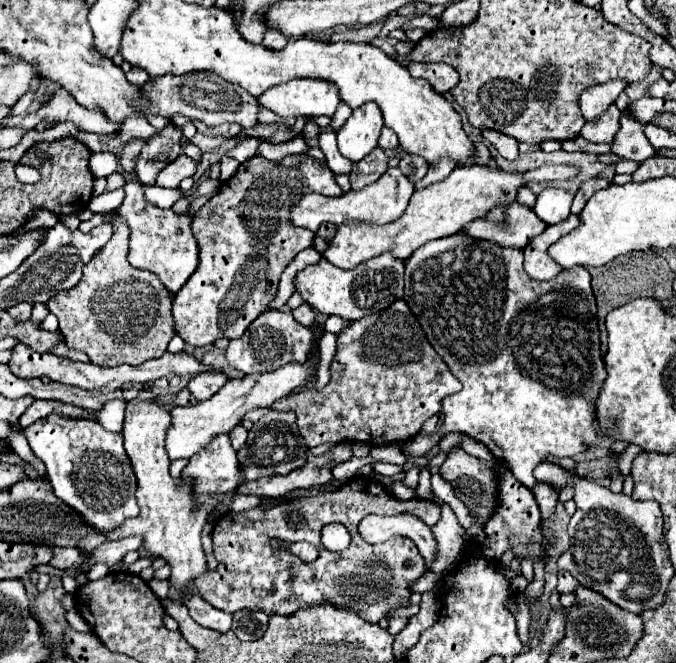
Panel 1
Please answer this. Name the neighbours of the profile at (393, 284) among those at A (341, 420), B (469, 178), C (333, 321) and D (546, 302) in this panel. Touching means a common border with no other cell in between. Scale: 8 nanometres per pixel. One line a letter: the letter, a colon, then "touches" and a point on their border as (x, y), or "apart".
A: touches (377, 312)
B: touches (362, 262)
C: touches (340, 317)
D: touches (404, 279)

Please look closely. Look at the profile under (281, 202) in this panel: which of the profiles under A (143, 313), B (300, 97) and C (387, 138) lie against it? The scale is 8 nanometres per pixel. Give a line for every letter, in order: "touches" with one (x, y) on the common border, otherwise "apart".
A: touches (172, 315)
B: apart
C: apart

